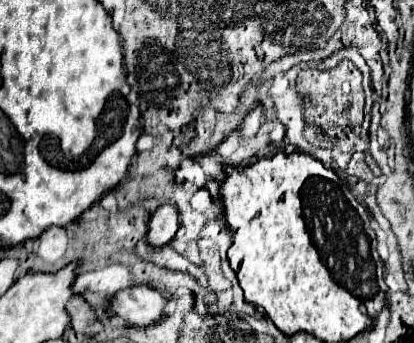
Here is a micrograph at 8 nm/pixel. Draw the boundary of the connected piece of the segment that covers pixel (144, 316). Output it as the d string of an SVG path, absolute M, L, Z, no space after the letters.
M139 285L119 291L111 299L111 311L135 327L149 327L163 317L167 303L159 289Z

